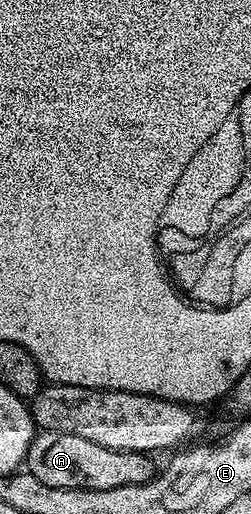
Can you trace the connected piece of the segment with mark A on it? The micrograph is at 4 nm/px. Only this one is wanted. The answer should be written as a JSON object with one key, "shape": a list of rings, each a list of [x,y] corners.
{"shape":[[[41,431],[33,438],[25,465],[27,472],[35,475],[39,483],[47,483],[47,487],[107,491],[152,480],[155,476],[153,460],[152,456],[143,453],[111,451],[107,447],[99,447],[99,443],[87,443],[87,439],[79,439],[79,435]]]}

